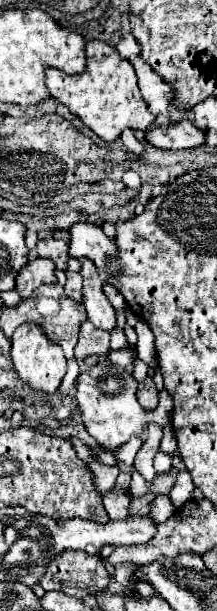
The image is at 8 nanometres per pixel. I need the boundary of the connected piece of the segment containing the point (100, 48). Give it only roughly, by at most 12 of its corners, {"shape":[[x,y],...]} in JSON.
{"shape":[[98,39],[84,73],[46,69],[50,95],[106,143],[154,115],[132,63]]}

